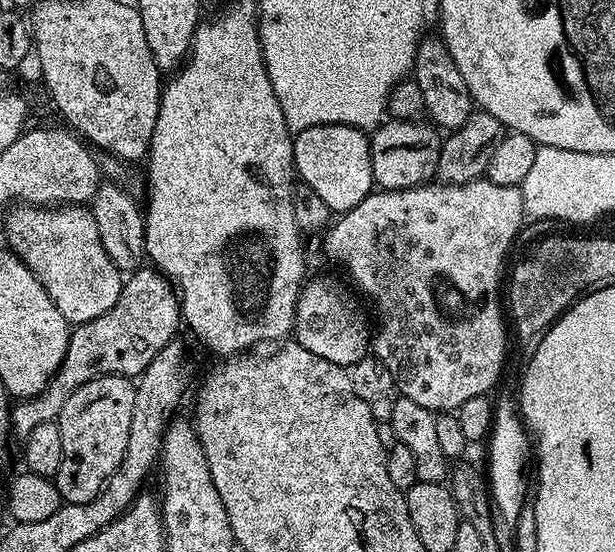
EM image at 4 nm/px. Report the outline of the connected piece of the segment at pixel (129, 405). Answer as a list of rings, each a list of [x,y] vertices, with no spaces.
[[[98,377],[73,391],[69,399],[65,399],[65,407],[61,407],[59,430],[61,431],[61,447],[65,455],[61,455],[61,471],[53,478],[57,491],[68,505],[89,503],[103,489],[104,483],[117,471],[121,459],[125,459],[125,451],[129,447],[129,423],[133,423],[133,399],[135,385],[129,377]]]

